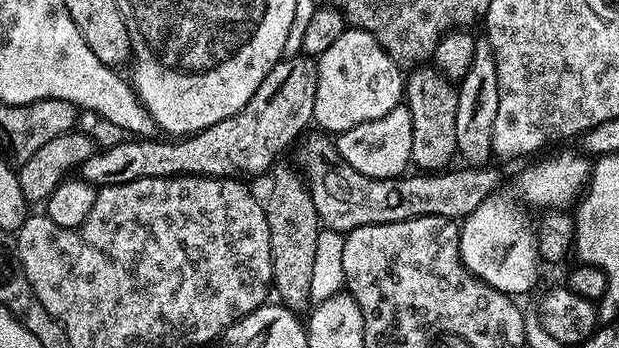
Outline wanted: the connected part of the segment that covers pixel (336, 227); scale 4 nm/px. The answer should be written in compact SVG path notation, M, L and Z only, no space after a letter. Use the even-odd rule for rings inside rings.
M319 134L319 137L307 148L307 172L309 179L313 206L317 206L317 214L320 221L330 231L344 234L357 230L361 226L373 226L374 224L388 224L389 222L405 222L409 218L421 218L422 216L440 216L456 222L463 217L473 214L477 206L481 206L486 200L492 199L491 187L499 180L499 172L492 166L459 166L456 172L452 170L440 170L426 174L404 174L395 176L391 180L382 180L361 174L361 170L353 170L345 158L341 158L338 147L327 140L328 137Z

